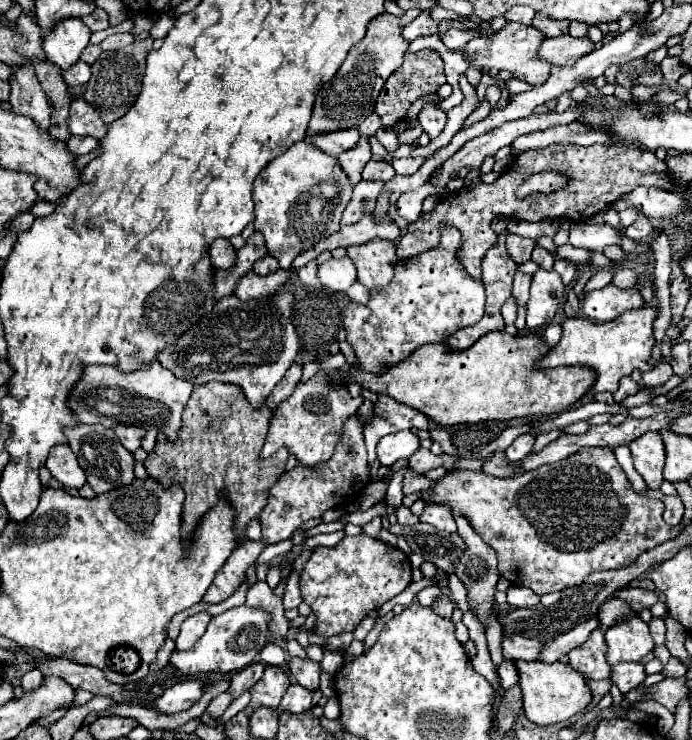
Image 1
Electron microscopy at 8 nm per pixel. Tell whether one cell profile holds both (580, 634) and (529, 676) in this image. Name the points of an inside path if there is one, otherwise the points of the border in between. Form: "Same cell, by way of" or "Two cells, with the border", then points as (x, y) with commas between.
Two cells, with the border (536, 661), (540, 661), (543, 663), (552, 663), (561, 659), (566, 659)

